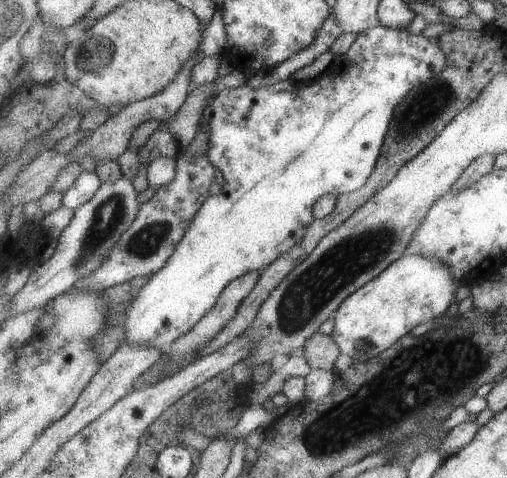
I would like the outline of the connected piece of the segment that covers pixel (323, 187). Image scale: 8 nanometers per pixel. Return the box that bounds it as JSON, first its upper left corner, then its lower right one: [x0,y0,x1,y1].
[120,25,446,351]

